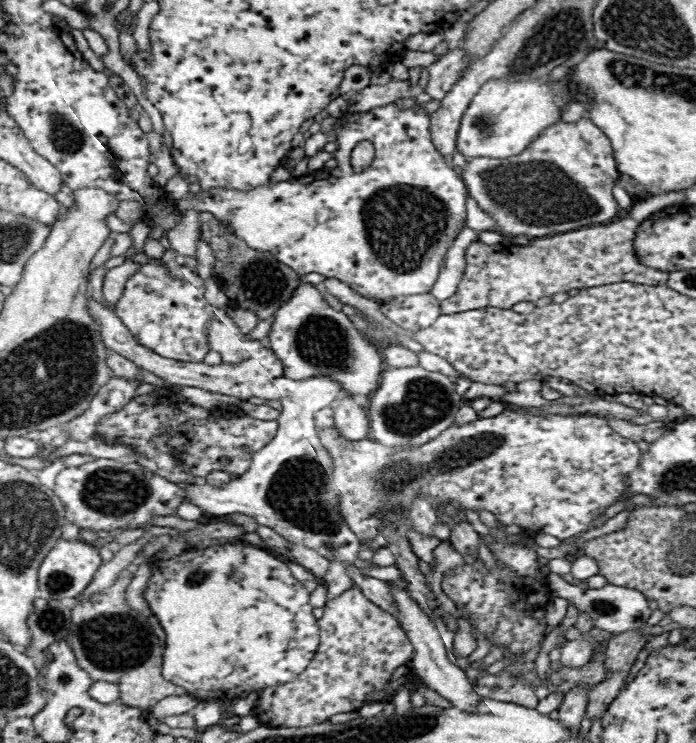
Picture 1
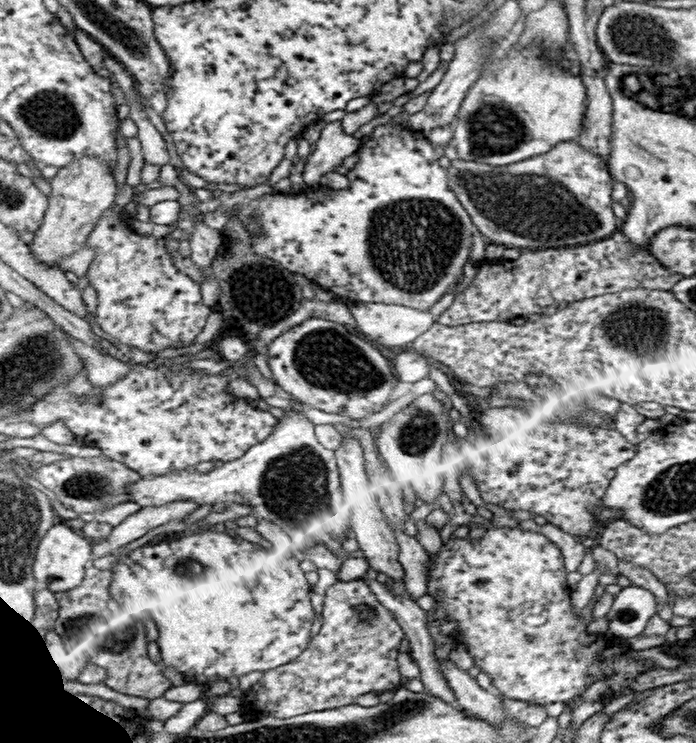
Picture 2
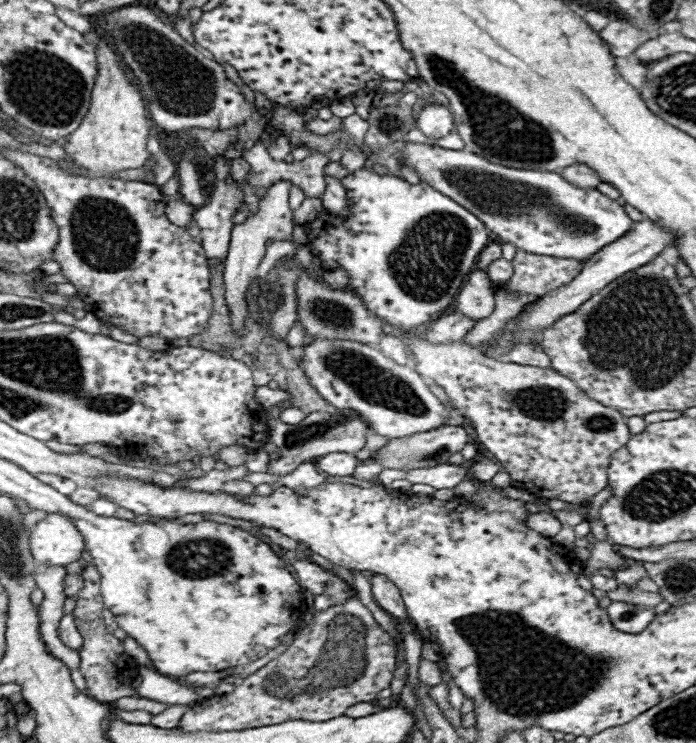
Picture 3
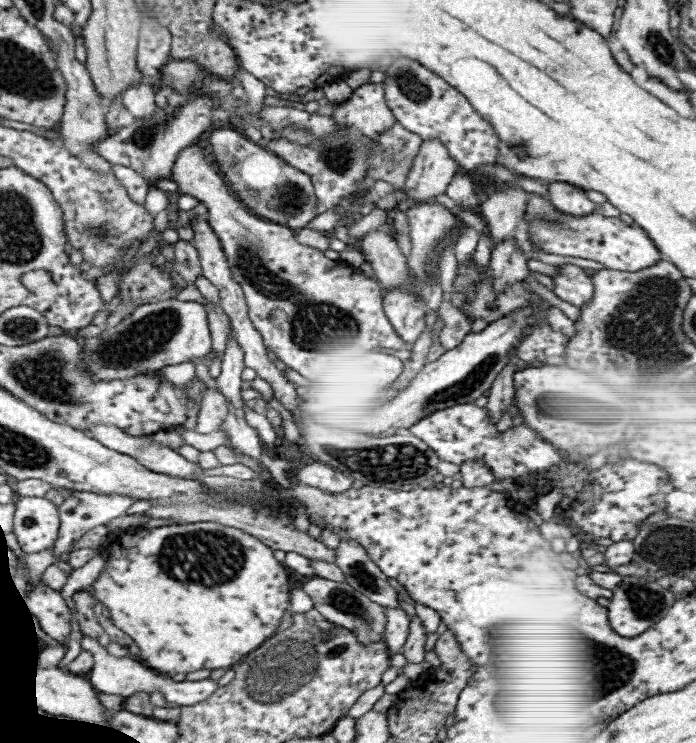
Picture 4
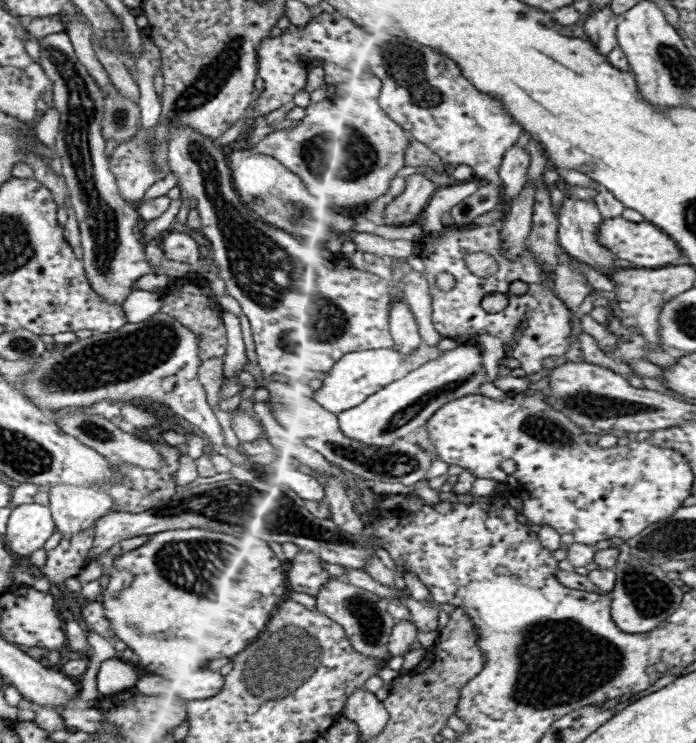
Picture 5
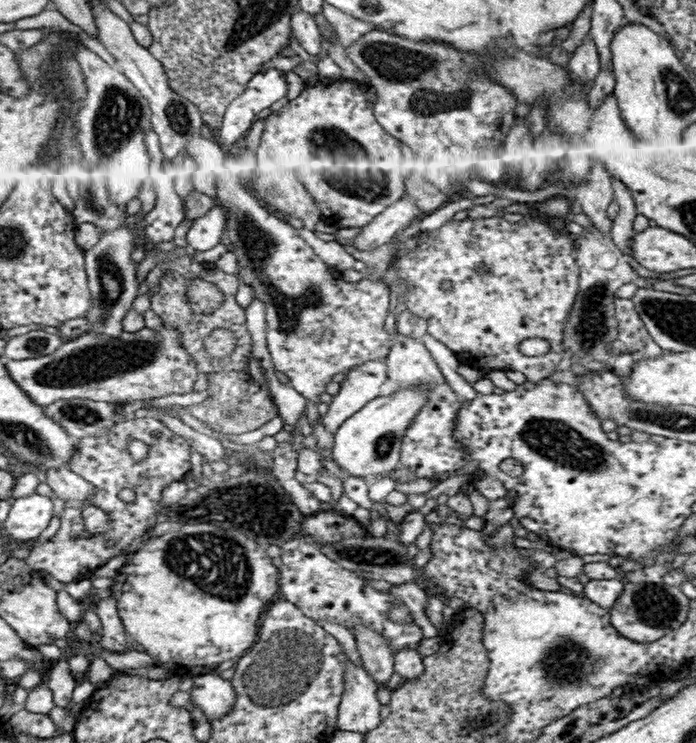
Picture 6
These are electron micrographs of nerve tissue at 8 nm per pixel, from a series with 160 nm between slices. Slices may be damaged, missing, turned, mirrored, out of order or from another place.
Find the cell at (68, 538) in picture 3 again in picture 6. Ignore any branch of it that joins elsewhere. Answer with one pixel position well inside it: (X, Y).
(29, 516)

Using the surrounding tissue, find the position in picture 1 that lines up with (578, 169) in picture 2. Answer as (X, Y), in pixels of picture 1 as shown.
(579, 159)

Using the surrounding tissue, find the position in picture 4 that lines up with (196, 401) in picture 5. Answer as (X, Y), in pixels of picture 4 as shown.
(198, 395)

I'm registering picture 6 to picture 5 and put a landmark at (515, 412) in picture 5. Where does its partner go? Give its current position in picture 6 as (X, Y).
(519, 418)

